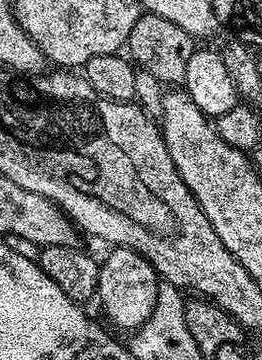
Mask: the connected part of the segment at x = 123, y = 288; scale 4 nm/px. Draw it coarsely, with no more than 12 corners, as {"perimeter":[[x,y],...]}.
{"perimeter":[[112,247],[96,297],[113,330],[154,311],[161,278],[138,251]]}

